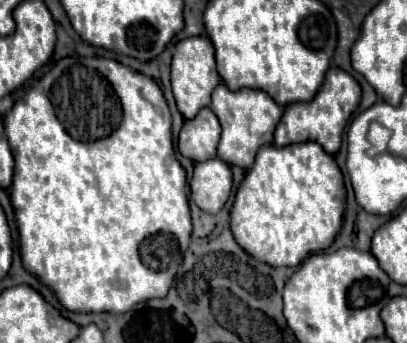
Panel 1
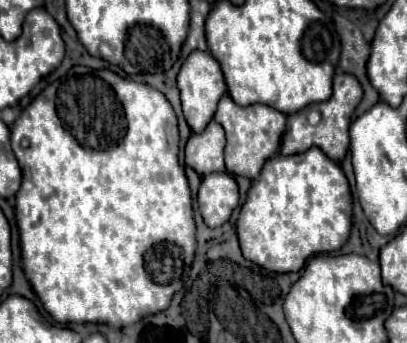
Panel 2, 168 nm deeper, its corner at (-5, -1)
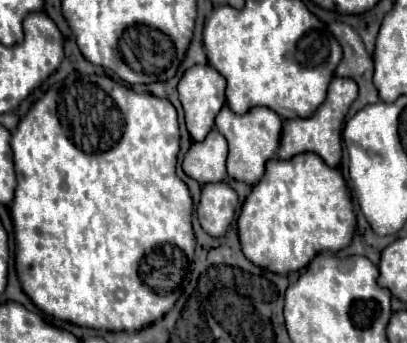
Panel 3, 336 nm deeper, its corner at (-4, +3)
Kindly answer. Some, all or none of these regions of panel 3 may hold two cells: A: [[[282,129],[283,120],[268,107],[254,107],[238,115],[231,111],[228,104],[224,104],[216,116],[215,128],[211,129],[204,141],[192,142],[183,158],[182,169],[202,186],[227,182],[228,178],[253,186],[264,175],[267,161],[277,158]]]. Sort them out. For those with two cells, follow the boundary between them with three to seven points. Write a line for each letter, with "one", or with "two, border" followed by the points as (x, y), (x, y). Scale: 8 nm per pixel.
A: two, border (215, 127), (227, 142), (226, 174), (229, 177)

